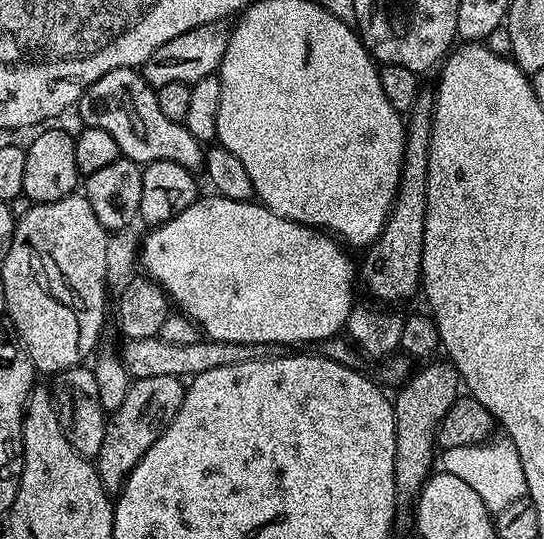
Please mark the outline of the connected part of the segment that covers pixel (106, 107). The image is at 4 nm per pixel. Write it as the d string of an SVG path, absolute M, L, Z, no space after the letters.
M118 68L109 70L109 74L101 74L97 82L93 82L81 94L77 105L77 113L88 128L106 130L113 137L113 142L117 142L120 157L137 162L140 166L146 166L158 160L168 160L177 162L177 166L185 166L192 170L202 169L205 164L205 148L193 134L180 121L166 117L161 111L161 106L157 103L157 91L147 83L142 71L133 68Z

